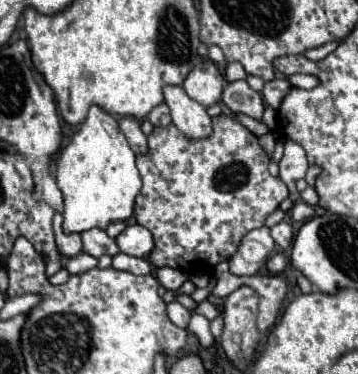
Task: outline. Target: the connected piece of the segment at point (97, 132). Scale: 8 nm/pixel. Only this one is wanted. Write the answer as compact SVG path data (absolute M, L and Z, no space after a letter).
M91 106L87 118L79 124L69 144L57 154L57 186L65 198L63 230L83 232L89 228L107 228L113 220L129 220L133 202L141 190L141 176L135 168L135 154L119 130L117 118L99 106Z

